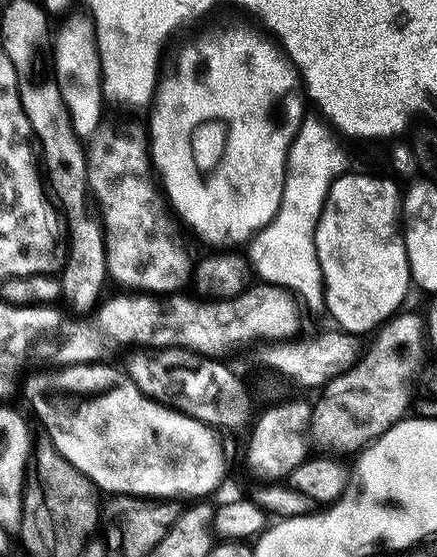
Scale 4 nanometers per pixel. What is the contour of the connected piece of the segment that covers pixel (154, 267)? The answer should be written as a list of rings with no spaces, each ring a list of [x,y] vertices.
[[[109,136],[100,140],[93,149],[88,149],[87,159],[89,190],[105,225],[108,279],[121,284],[117,286],[122,289],[136,290],[141,294],[173,294],[184,289],[181,287],[191,280],[189,260],[181,256],[172,238],[164,232],[164,222],[153,221],[159,192],[151,177],[146,141],[136,140],[133,136]]]

